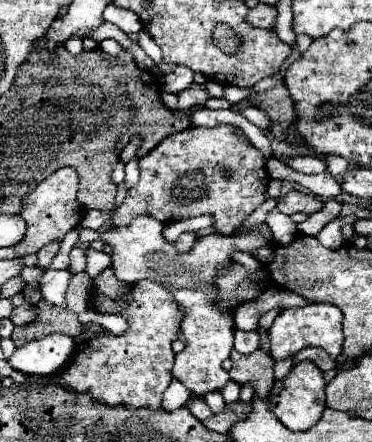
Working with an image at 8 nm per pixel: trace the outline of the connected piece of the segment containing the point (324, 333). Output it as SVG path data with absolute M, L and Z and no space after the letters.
M318 302L318 304L308 304L302 308L286 308L282 310L272 328L268 330L268 338L270 338L270 356L274 360L284 360L294 356L298 350L306 348L306 346L318 346L324 348L332 358L338 358L338 354L342 352L342 344L344 344L344 334L342 334L342 312L340 308L336 308L334 304L328 302Z

